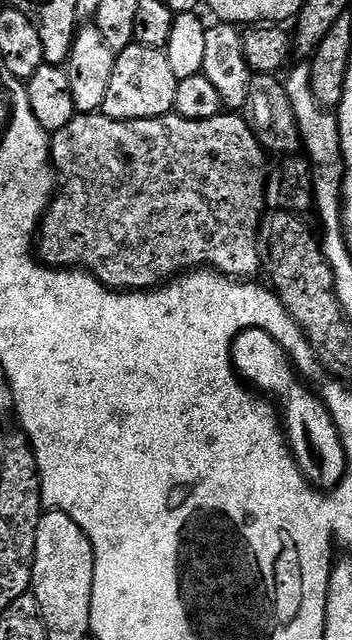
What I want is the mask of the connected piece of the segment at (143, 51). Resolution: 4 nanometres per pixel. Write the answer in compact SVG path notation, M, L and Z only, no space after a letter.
M133 43L116 55L102 115L114 120L155 120L158 116L166 116L174 109L179 82L164 49Z

